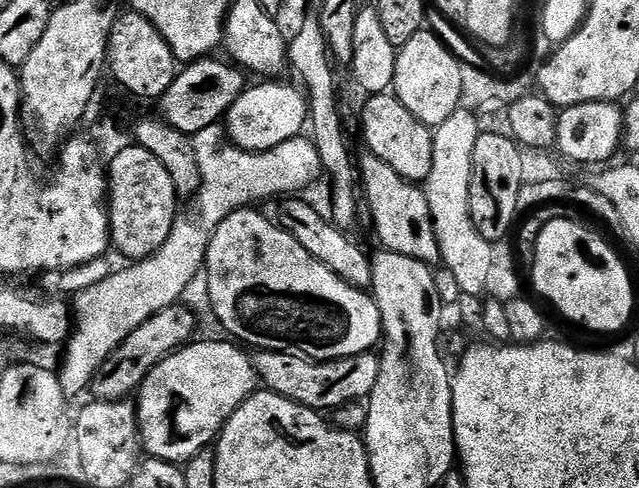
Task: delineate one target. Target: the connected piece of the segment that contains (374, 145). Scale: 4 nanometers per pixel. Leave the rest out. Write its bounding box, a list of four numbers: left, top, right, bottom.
[360,94,434,184]

